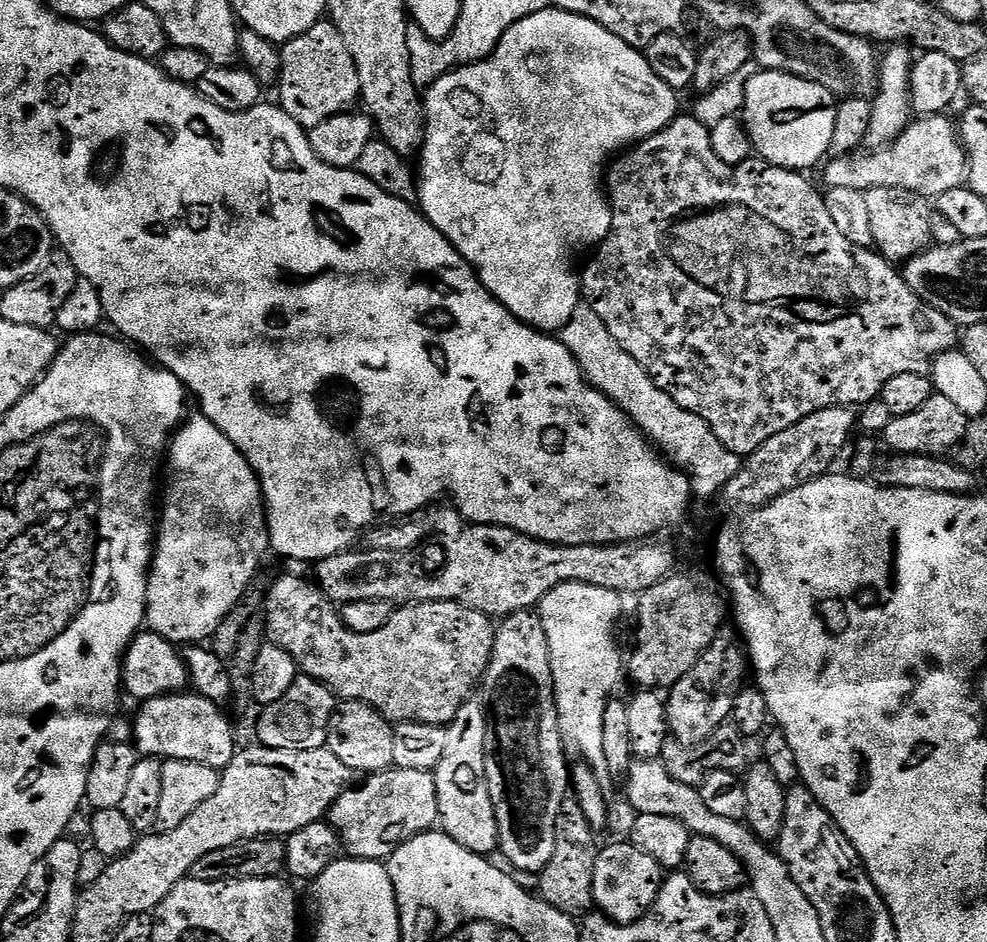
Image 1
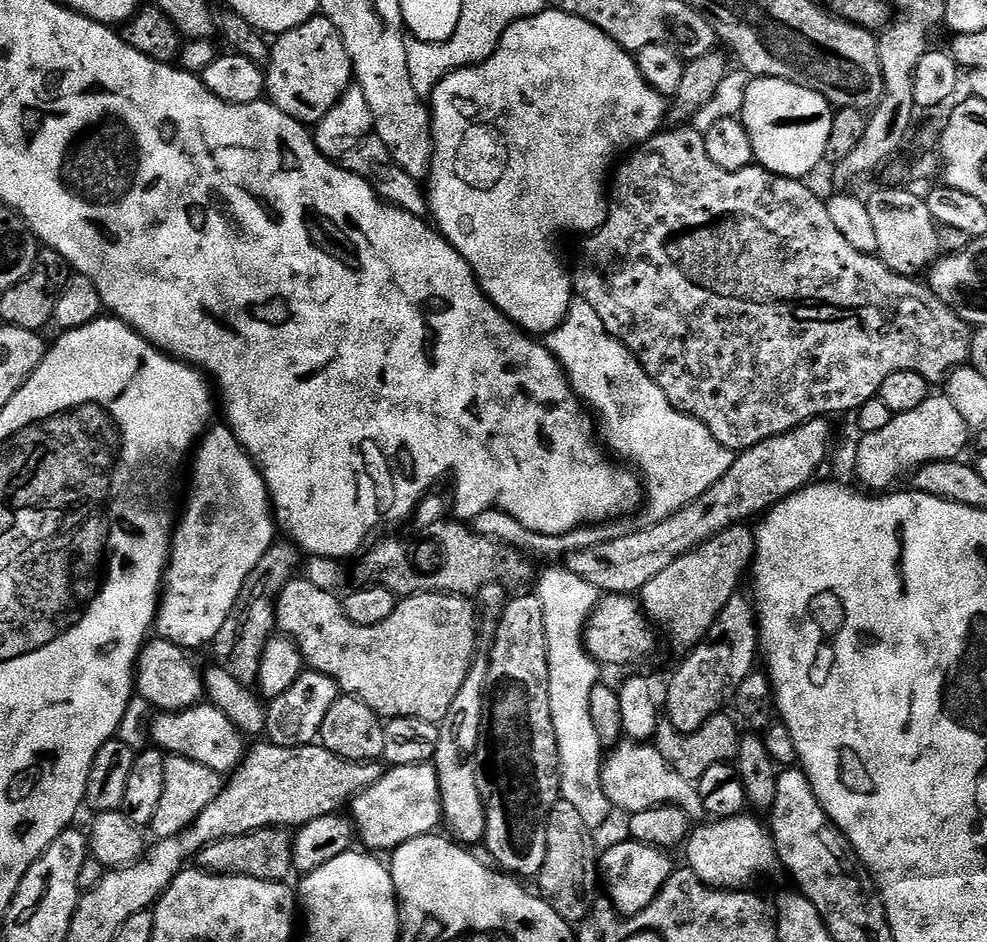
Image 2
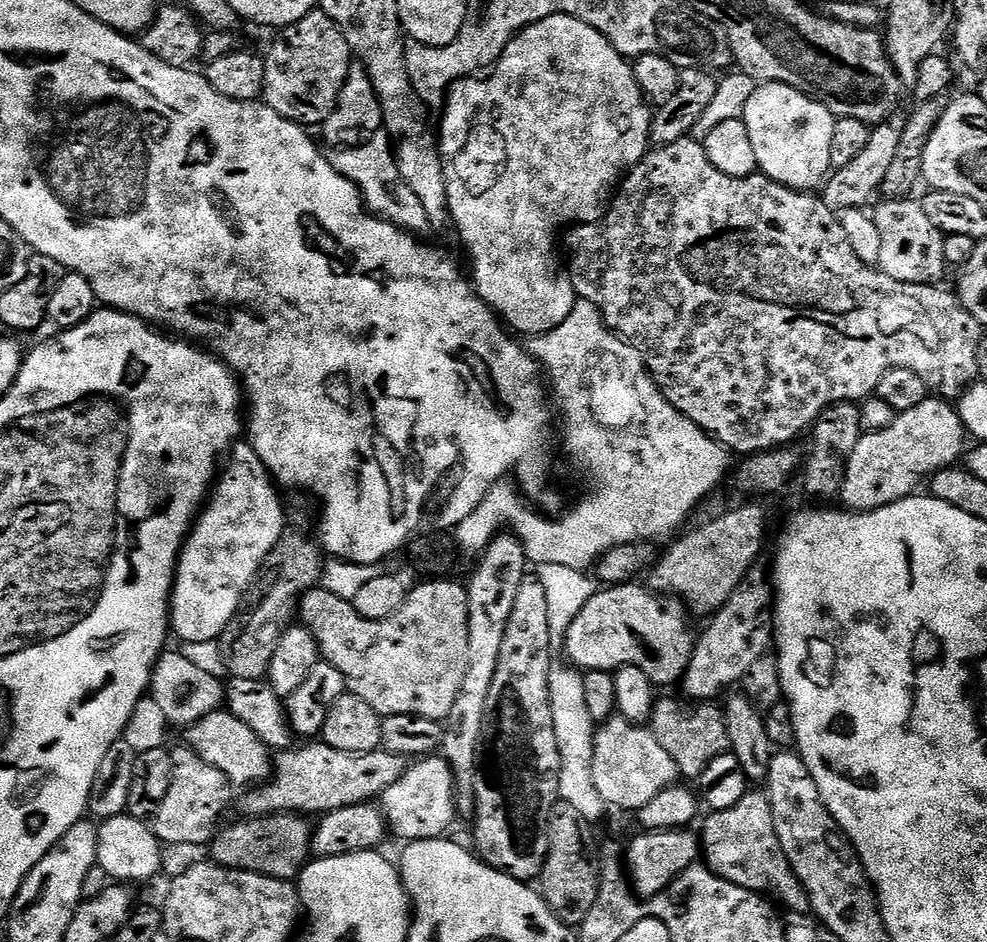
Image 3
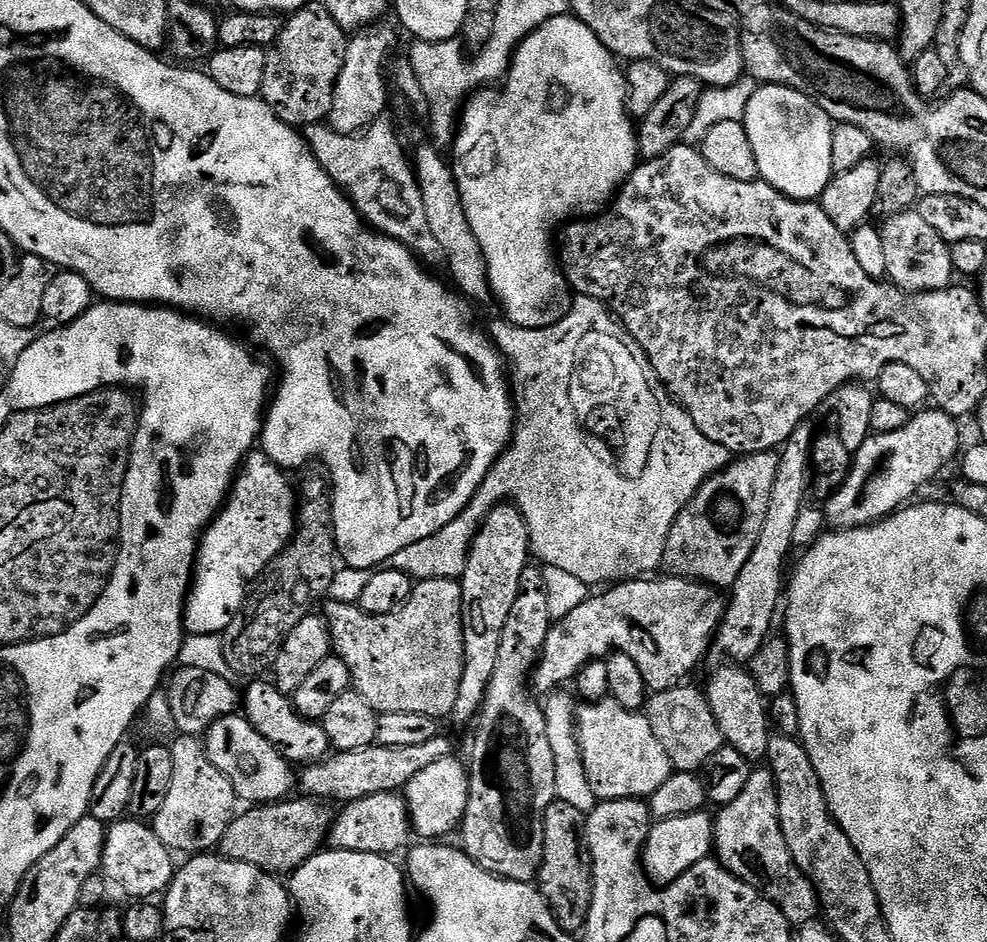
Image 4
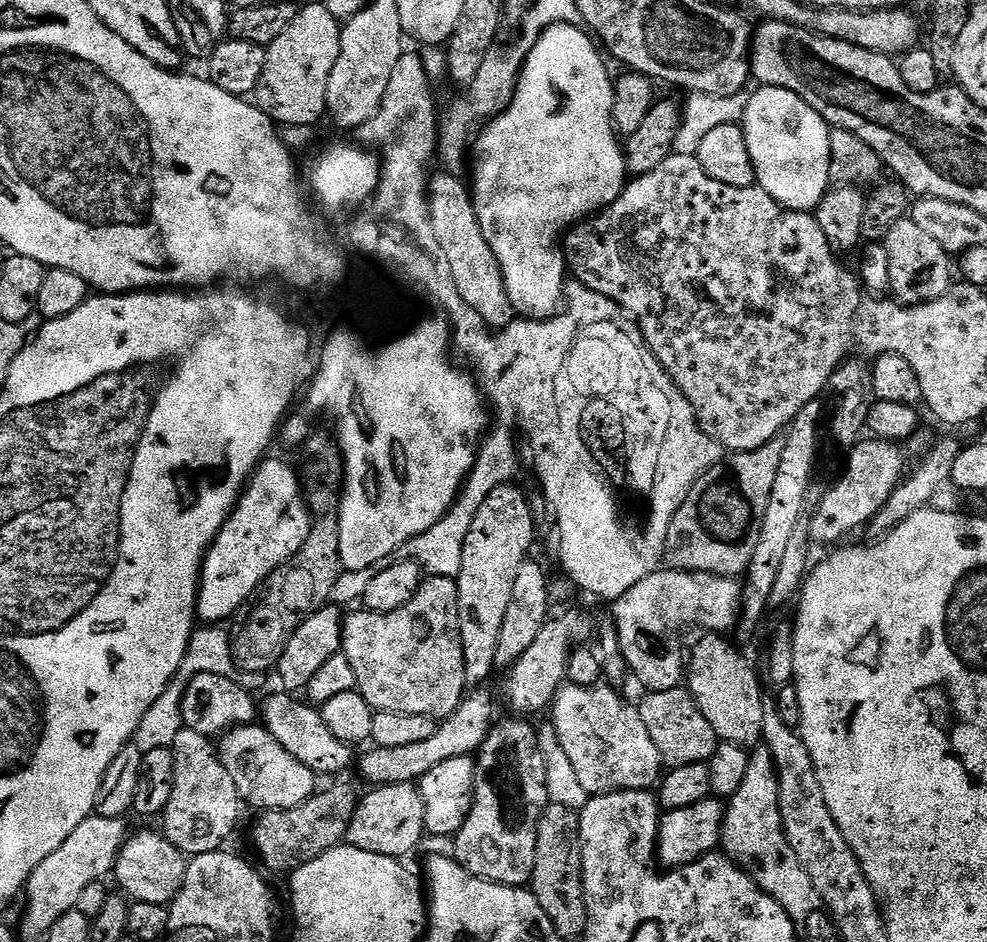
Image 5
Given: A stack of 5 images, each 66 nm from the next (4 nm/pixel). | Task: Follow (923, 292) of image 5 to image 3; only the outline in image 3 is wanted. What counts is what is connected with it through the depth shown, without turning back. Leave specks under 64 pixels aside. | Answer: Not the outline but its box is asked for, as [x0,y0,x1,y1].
[874,198,949,284]

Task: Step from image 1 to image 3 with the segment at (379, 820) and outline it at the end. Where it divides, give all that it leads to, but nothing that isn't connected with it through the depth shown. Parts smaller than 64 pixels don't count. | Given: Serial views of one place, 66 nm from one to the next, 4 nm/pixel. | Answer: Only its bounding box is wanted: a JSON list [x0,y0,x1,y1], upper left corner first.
[379,754,458,842]

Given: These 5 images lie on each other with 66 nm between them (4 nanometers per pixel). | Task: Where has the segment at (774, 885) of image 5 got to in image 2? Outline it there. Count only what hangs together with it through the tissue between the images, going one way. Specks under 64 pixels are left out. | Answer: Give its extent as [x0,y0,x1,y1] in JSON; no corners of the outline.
[682,814,778,890]

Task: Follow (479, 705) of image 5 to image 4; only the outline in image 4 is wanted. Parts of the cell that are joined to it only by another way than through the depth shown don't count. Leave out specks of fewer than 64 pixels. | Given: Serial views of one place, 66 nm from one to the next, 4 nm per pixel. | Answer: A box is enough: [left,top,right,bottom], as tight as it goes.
[298,734,453,802]

